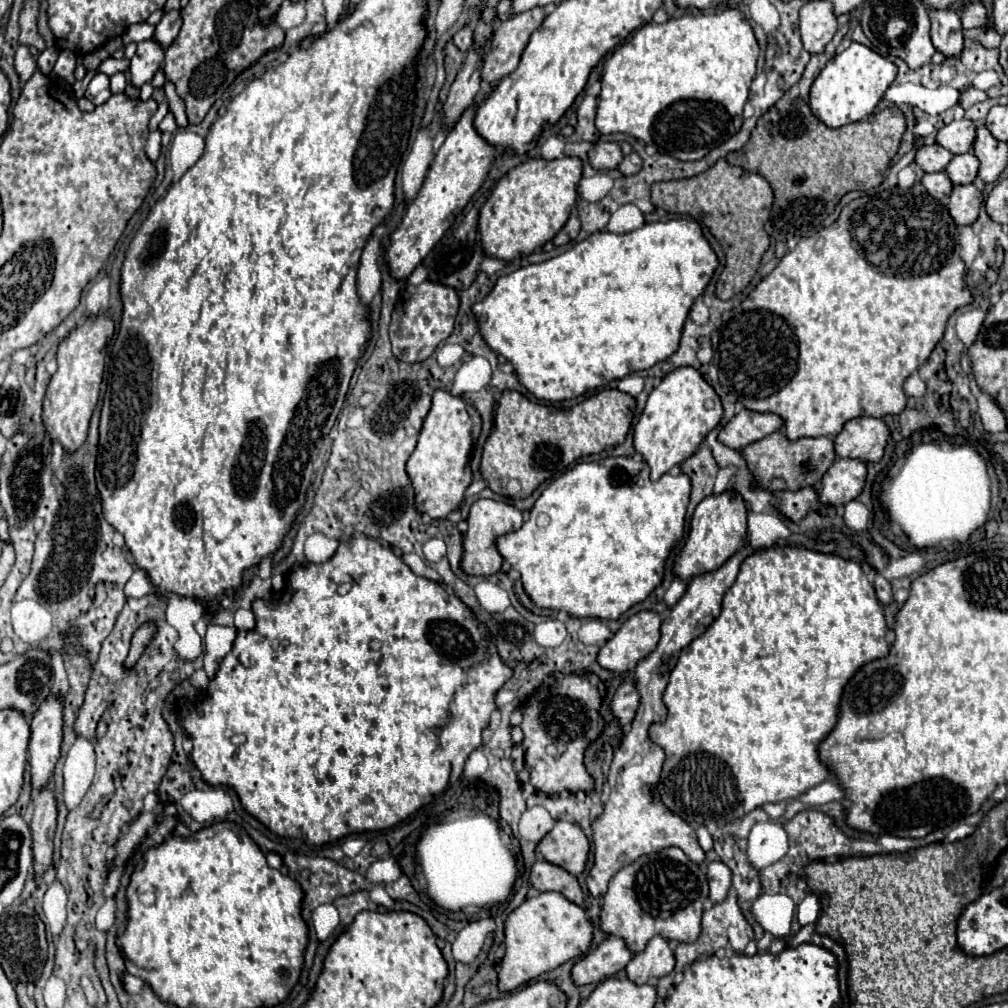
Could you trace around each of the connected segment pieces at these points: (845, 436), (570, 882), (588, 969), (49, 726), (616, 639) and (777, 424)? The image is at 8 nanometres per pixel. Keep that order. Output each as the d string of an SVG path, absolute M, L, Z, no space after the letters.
M860 416L848 420L842 432L834 438L838 458L858 458L864 462L878 462L890 440L890 428L880 418Z
M538 856L536 864L532 866L530 884L538 892L560 892L574 904L580 904L580 906L584 904L584 894L576 876L572 876L570 872L566 872L556 864L546 862L542 856Z
M610 936L596 950L590 950L582 956L574 968L572 978L578 986L582 984L598 984L604 978L620 974L628 962L632 960L632 950L626 946L624 938Z
M50 694L32 718L32 736L28 746L28 762L32 772L32 788L40 790L48 784L50 774L60 758L62 742L62 710L64 700Z
M642 610L630 616L600 650L600 666L612 672L634 670L636 664L656 648L662 622L664 618L652 610Z
M744 408L720 430L718 440L730 448L740 450L752 442L766 438L768 434L780 430L782 426L784 426L784 420L778 414L754 412Z

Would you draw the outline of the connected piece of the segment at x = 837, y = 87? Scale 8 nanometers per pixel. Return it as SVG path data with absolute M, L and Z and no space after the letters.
M852 42L844 52L828 60L828 64L816 76L810 88L810 108L814 116L830 128L840 128L850 122L858 122L874 112L888 86L894 82L896 72L898 68L890 60L872 52L864 44Z

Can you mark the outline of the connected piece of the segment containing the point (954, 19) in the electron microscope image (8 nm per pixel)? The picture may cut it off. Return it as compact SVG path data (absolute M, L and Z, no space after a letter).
M944 8L944 10L930 10L930 36L936 46L944 56L954 56L962 50L962 24L960 16L954 8Z

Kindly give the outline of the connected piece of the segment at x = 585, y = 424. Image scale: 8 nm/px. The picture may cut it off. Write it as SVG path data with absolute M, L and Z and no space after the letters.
M610 388L582 400L568 412L550 410L544 404L530 402L516 390L506 390L496 404L494 430L484 446L480 472L488 484L500 486L502 494L506 484L516 480L520 484L516 498L528 498L544 480L564 472L578 458L600 454L606 448L622 444L628 436L634 412L636 400L630 394Z

